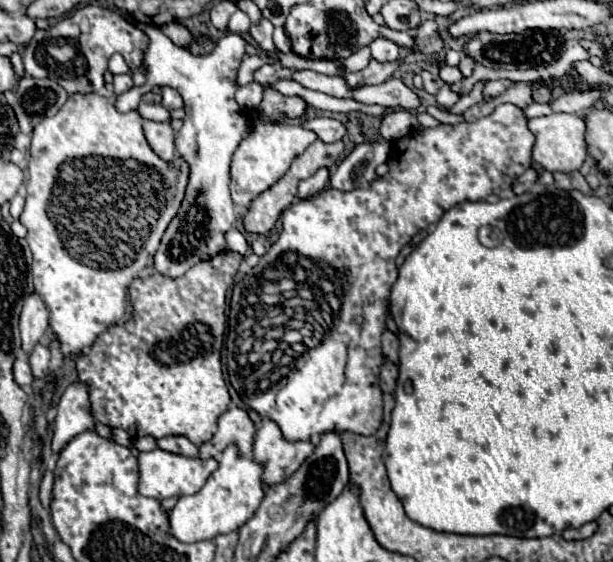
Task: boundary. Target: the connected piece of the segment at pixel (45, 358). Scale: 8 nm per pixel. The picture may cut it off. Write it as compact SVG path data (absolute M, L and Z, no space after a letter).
M36 345L28 361L30 361L30 367L32 367L32 375L36 379L44 379L48 375L48 365L50 365L50 351L48 351L48 347Z

